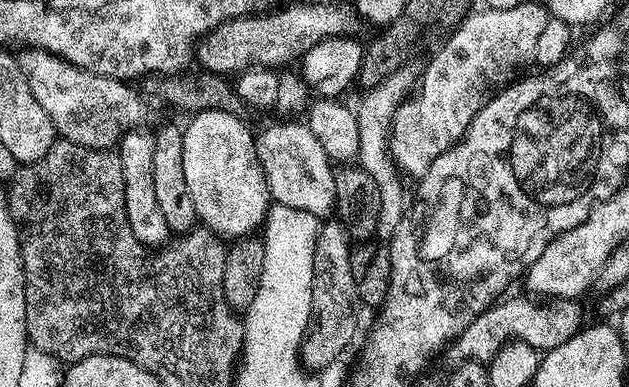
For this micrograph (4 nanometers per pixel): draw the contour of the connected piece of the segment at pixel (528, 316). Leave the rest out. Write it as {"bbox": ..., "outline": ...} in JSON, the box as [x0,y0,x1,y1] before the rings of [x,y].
{"bbox":[454,295,585,362],"outline":[[[509,295],[486,309],[478,318],[474,318],[474,322],[470,322],[468,329],[455,341],[454,348],[461,352],[459,355],[481,362],[491,362],[498,354],[500,347],[509,338],[514,337],[525,340],[529,346],[537,350],[557,348],[562,346],[562,342],[566,342],[571,336],[576,335],[585,323],[579,299],[552,298],[544,302],[548,304],[535,304],[532,301],[535,299],[531,295],[523,295]]]}

